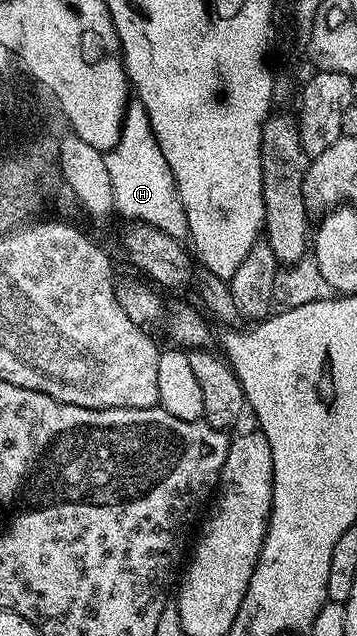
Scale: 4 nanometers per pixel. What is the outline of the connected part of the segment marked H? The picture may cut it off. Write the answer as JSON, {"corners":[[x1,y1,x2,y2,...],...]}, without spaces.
{"corners":[[128,106,119,140,105,156,113,187,114,210,123,214,127,221,148,223,166,235,182,240,187,235,187,218,175,192,175,178,161,153,158,139,151,132,151,122,142,106]]}

